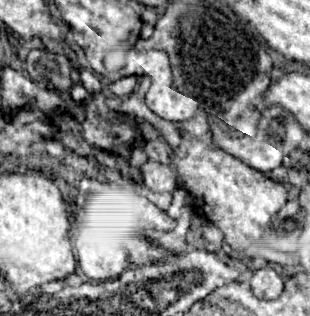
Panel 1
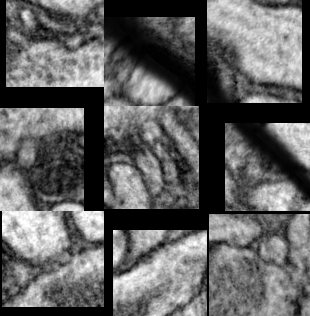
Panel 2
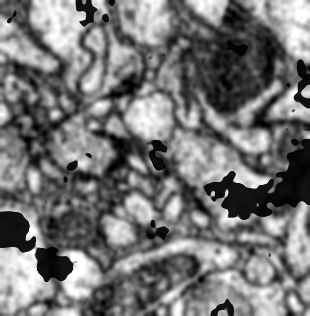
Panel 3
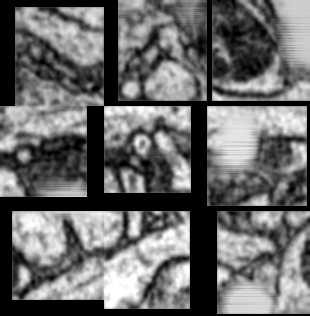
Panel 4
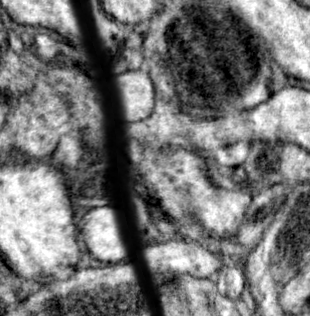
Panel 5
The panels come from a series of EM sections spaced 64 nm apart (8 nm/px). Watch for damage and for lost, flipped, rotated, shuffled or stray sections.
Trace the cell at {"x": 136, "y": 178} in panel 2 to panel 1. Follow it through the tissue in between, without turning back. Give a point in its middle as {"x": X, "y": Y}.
{"x": 143, "y": 214}

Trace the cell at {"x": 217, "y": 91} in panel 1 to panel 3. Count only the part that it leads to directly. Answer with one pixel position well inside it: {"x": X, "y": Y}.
{"x": 233, "y": 73}

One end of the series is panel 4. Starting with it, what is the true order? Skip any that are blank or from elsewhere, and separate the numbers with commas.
4, 2, 5, 3, 1

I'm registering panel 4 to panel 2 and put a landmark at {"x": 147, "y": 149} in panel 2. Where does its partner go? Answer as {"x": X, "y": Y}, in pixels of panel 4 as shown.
{"x": 133, "y": 154}

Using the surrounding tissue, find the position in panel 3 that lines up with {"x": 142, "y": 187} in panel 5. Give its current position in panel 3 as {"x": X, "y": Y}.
{"x": 180, "y": 175}

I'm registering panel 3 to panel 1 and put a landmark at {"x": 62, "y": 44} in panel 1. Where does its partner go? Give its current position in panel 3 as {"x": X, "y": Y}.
{"x": 37, "y": 67}

